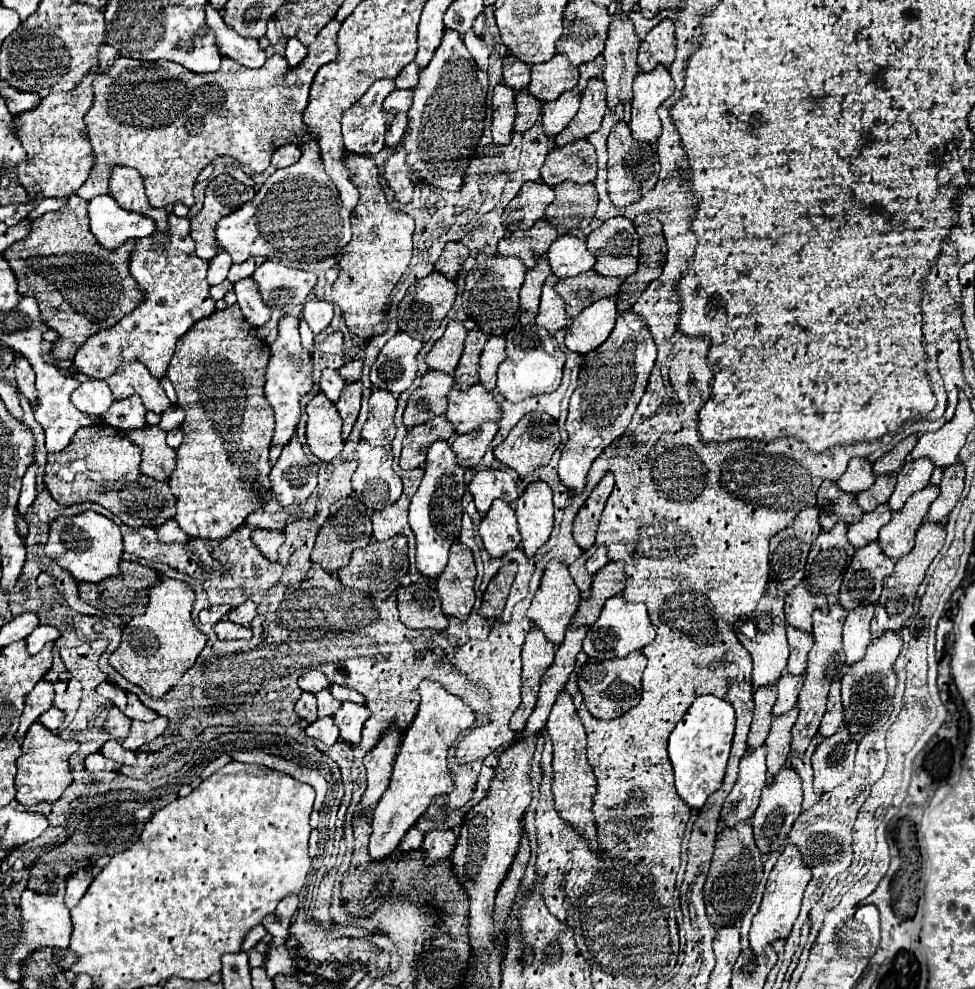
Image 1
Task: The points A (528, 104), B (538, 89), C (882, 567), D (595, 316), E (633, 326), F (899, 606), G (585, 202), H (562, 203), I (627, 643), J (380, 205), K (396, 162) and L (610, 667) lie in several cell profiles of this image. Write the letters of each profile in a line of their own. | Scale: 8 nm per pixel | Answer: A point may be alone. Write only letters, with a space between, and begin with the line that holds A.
A
B
C
D
E
F
G H
I
J
K
L

